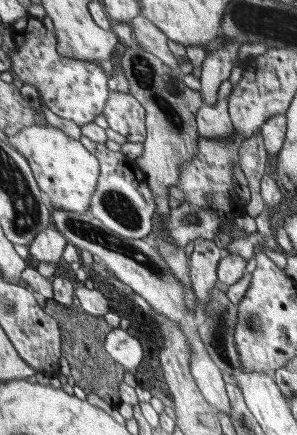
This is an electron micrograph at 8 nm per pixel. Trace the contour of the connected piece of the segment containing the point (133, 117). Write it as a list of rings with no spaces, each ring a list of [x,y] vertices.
[[[111,90],[103,116],[110,128],[124,135],[129,142],[145,142],[145,107],[137,102],[131,92]]]

